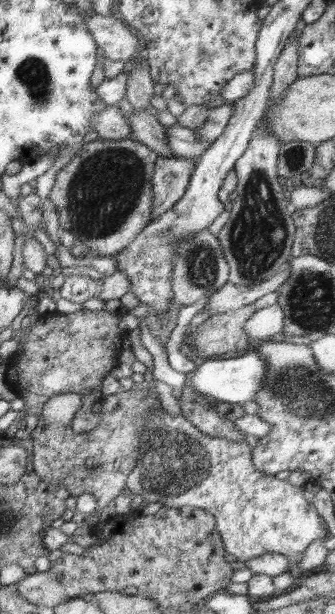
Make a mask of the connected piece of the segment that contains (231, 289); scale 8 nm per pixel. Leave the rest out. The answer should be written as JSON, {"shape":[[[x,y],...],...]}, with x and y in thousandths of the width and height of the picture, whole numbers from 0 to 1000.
{"shape":[[[863,433],[842,443],[821,445],[797,456],[749,466],[713,466],[678,458],[654,472],[630,479],[621,493],[606,503],[630,511],[666,511],[678,507],[699,507],[710,502],[755,497],[782,482],[827,474],[854,458],[866,446]]]}

